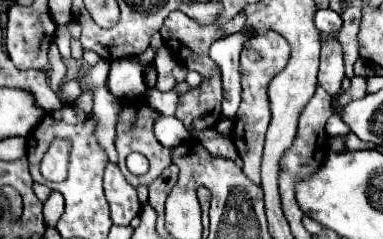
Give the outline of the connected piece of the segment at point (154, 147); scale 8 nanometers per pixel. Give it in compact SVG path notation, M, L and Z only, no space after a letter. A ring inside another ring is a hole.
M137 98L137 100L121 100L121 116L117 120L117 132L115 132L115 148L117 148L117 154L119 154L119 170L123 172L123 176L127 178L129 184L133 186L149 186L169 164L171 164L171 150L161 146L159 140L153 136L153 124L155 120L159 118L157 112L147 104L147 98ZM131 152L139 152L143 154L147 160L149 160L149 172L143 174L143 176L135 176L127 170L125 166L125 158L131 154Z

